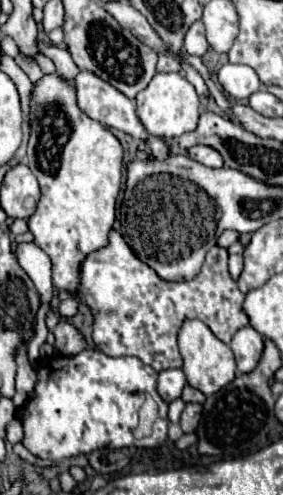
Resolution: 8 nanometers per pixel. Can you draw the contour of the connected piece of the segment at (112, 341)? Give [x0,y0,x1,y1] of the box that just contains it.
[80,230,248,372]

